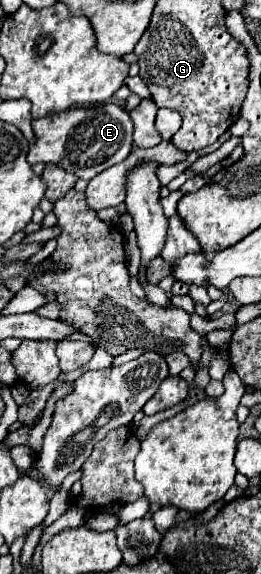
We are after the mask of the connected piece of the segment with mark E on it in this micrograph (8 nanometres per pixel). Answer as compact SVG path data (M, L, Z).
M104 102L88 108L70 108L50 118L32 120L36 140L30 144L28 162L54 162L78 178L92 180L102 170L122 162L132 150L132 120L128 112L116 102Z

